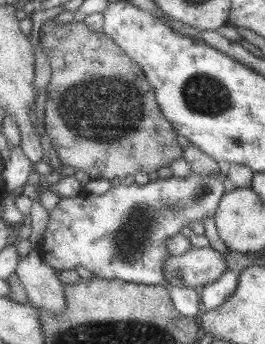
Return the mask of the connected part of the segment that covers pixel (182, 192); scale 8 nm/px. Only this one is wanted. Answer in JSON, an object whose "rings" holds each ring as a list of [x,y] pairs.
{"rings":[[[219,169],[215,174],[196,174],[193,171],[186,178],[164,178],[137,185],[131,180],[124,181],[116,187],[110,187],[101,195],[84,192],[75,197],[59,196],[56,205],[47,211],[47,225],[43,239],[38,248],[40,256],[56,271],[75,269],[82,266],[92,275],[108,280],[132,282],[142,285],[162,285],[168,291],[175,309],[188,318],[202,314],[199,289],[184,286],[174,287],[163,279],[161,266],[168,256],[165,240],[173,234],[180,233],[183,226],[200,221],[215,213],[220,197],[228,188],[226,171]]]}

